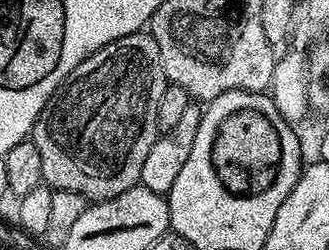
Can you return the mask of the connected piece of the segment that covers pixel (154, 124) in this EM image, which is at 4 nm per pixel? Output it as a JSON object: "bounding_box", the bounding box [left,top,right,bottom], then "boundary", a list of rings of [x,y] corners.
{"bounding_box":[30,30,168,202],"boundary":[[[140,30],[129,34],[125,38],[117,38],[111,44],[106,44],[101,50],[97,50],[87,60],[82,60],[78,66],[72,70],[66,80],[59,86],[59,90],[54,92],[51,100],[45,107],[43,113],[37,118],[34,128],[31,129],[30,139],[35,141],[37,150],[41,154],[41,174],[43,184],[56,191],[73,191],[75,194],[83,195],[88,202],[98,202],[100,200],[112,200],[125,190],[136,187],[141,178],[141,166],[145,166],[145,158],[149,158],[149,150],[160,138],[159,123],[157,122],[157,106],[161,106],[161,94],[165,94],[168,86],[168,78],[163,69],[163,59],[161,58],[161,46],[151,37],[150,31]]]}

